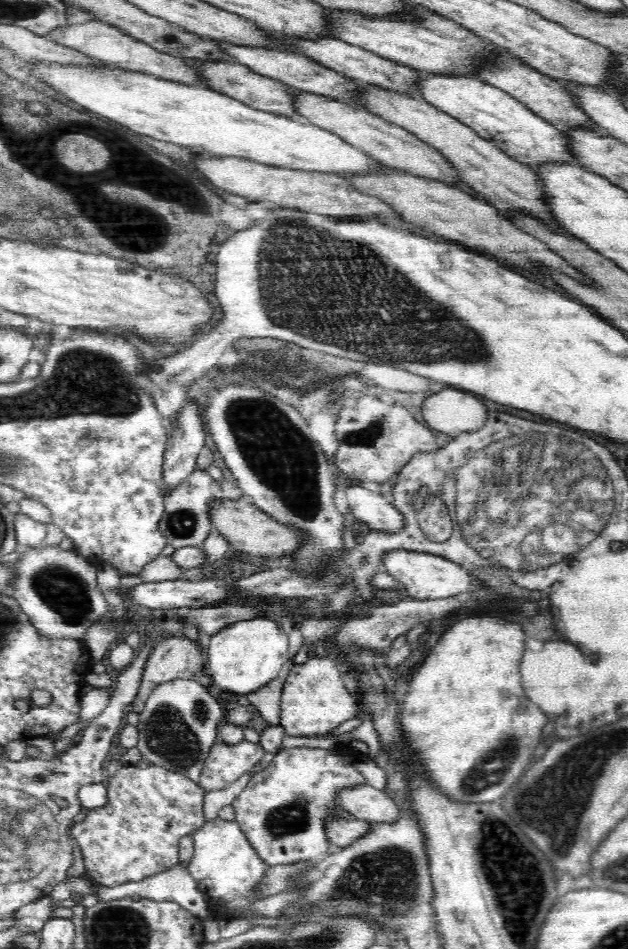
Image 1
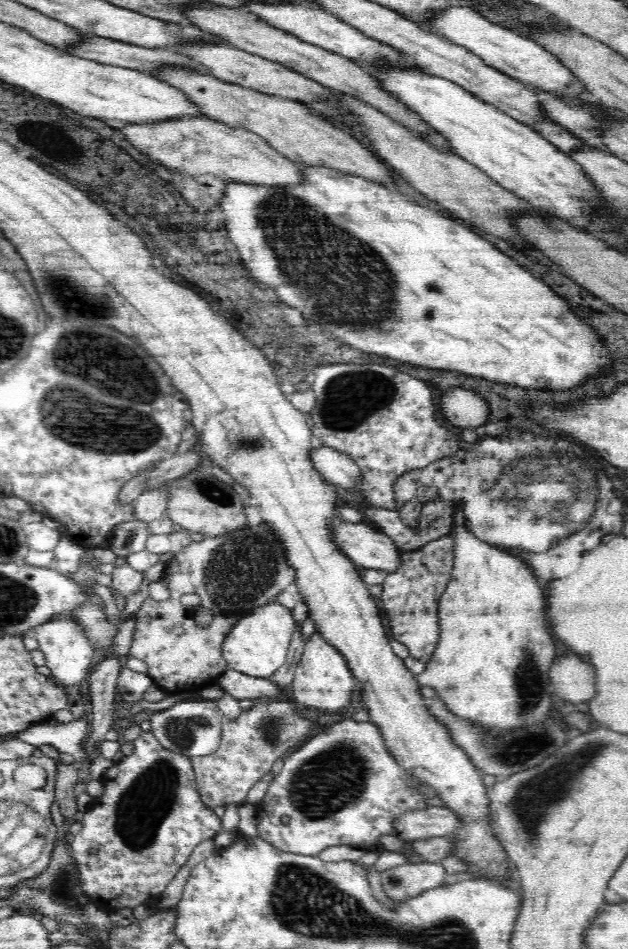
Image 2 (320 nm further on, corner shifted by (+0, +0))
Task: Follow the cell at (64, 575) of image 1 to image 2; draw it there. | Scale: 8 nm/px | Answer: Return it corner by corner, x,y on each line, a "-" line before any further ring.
59,611
52,615
46,622
33,628
28,635
38,640
39,649
46,657
46,668
51,672
50,678
58,685
72,687
89,675
88,668
94,658
93,645
89,642
84,625
76,621
69,611

